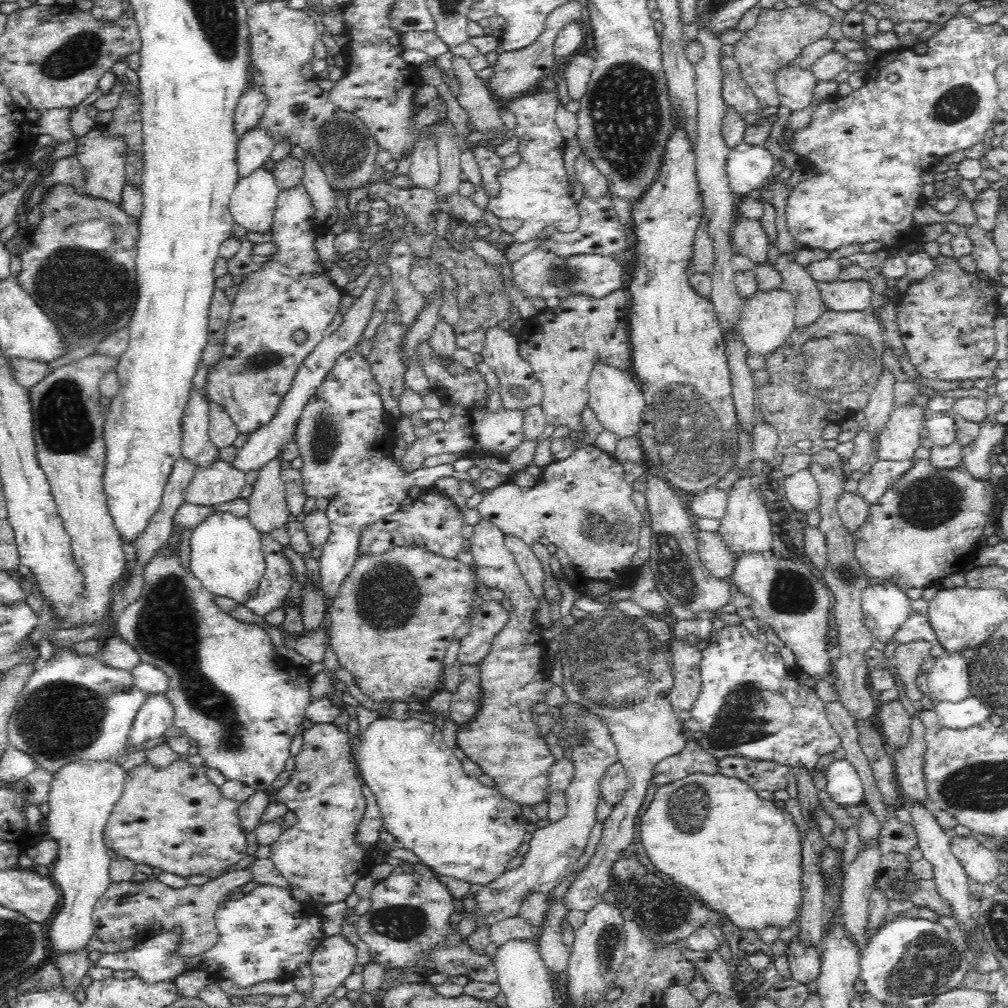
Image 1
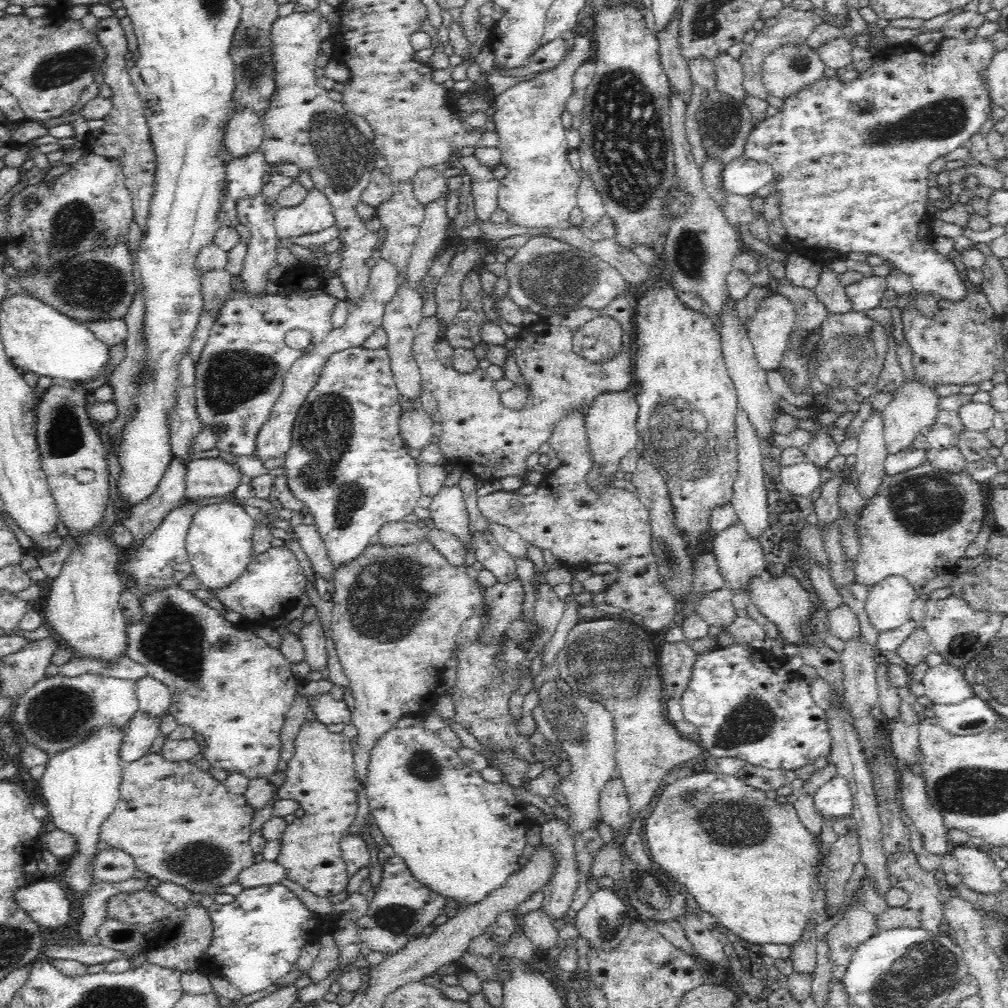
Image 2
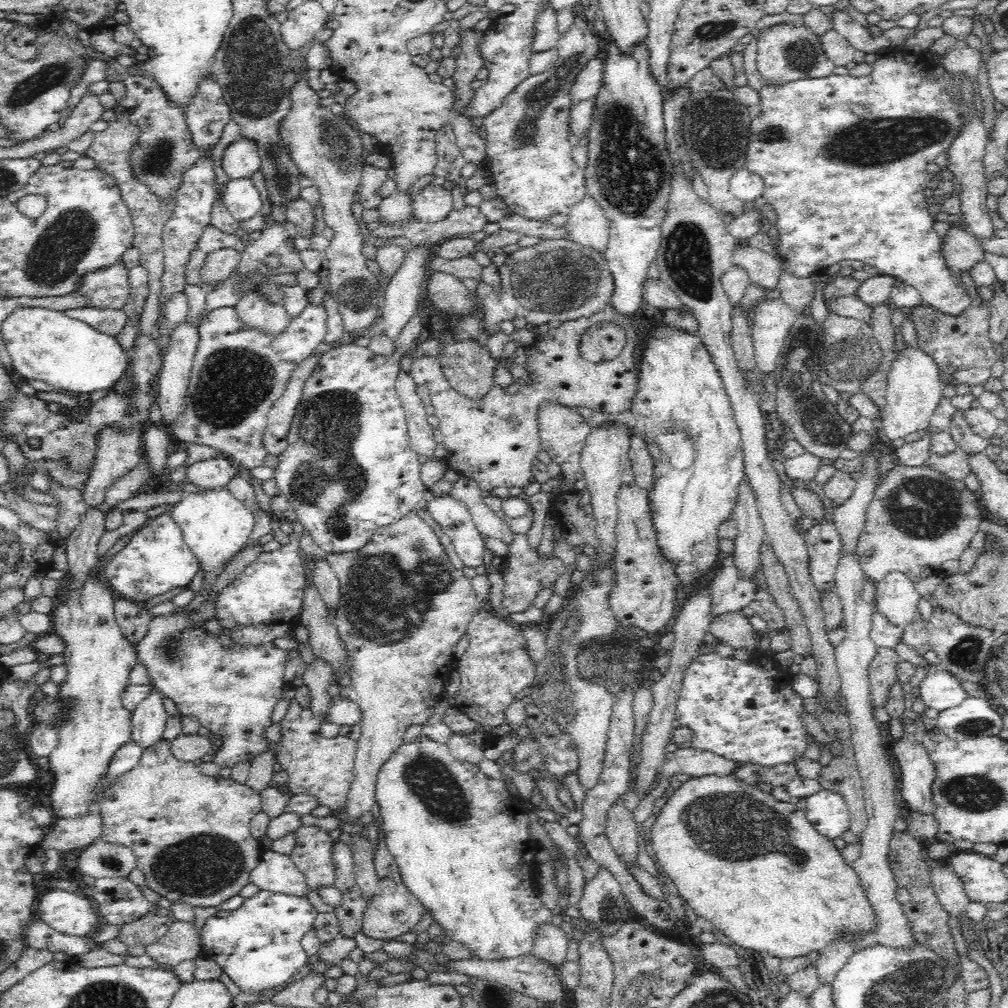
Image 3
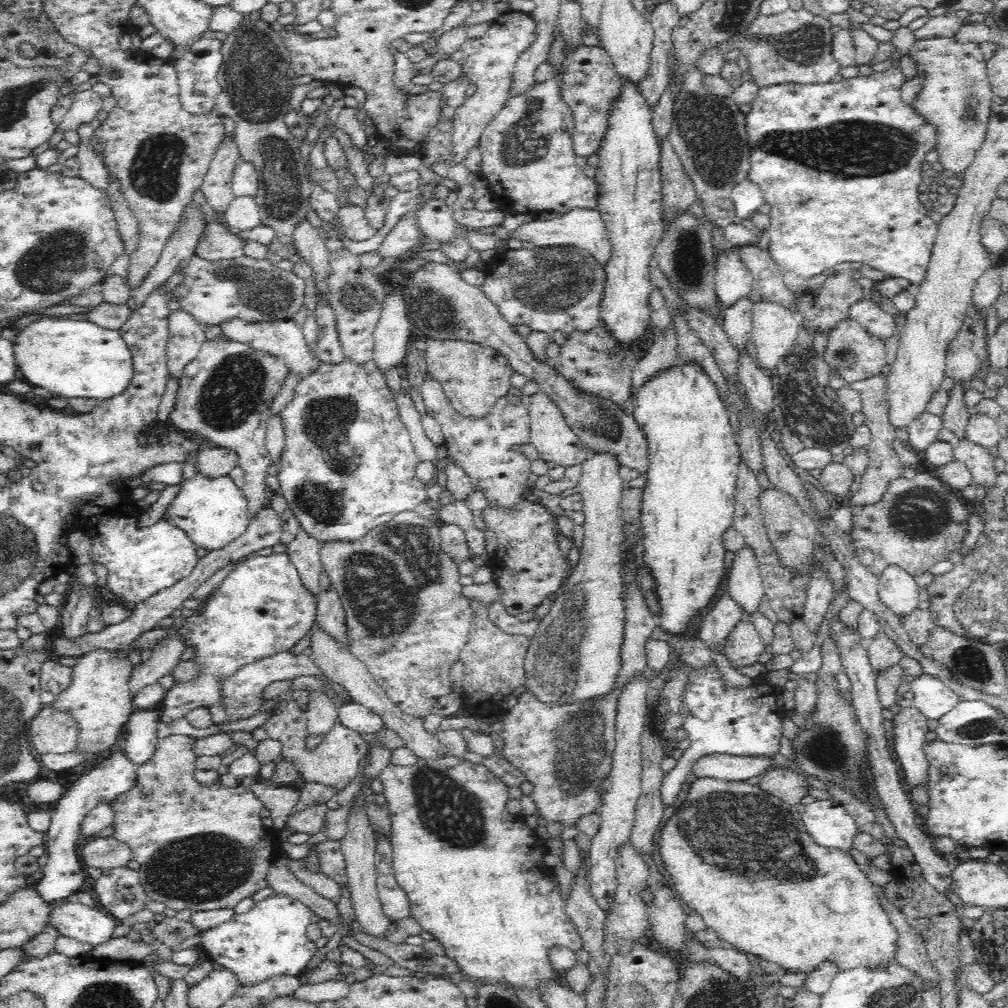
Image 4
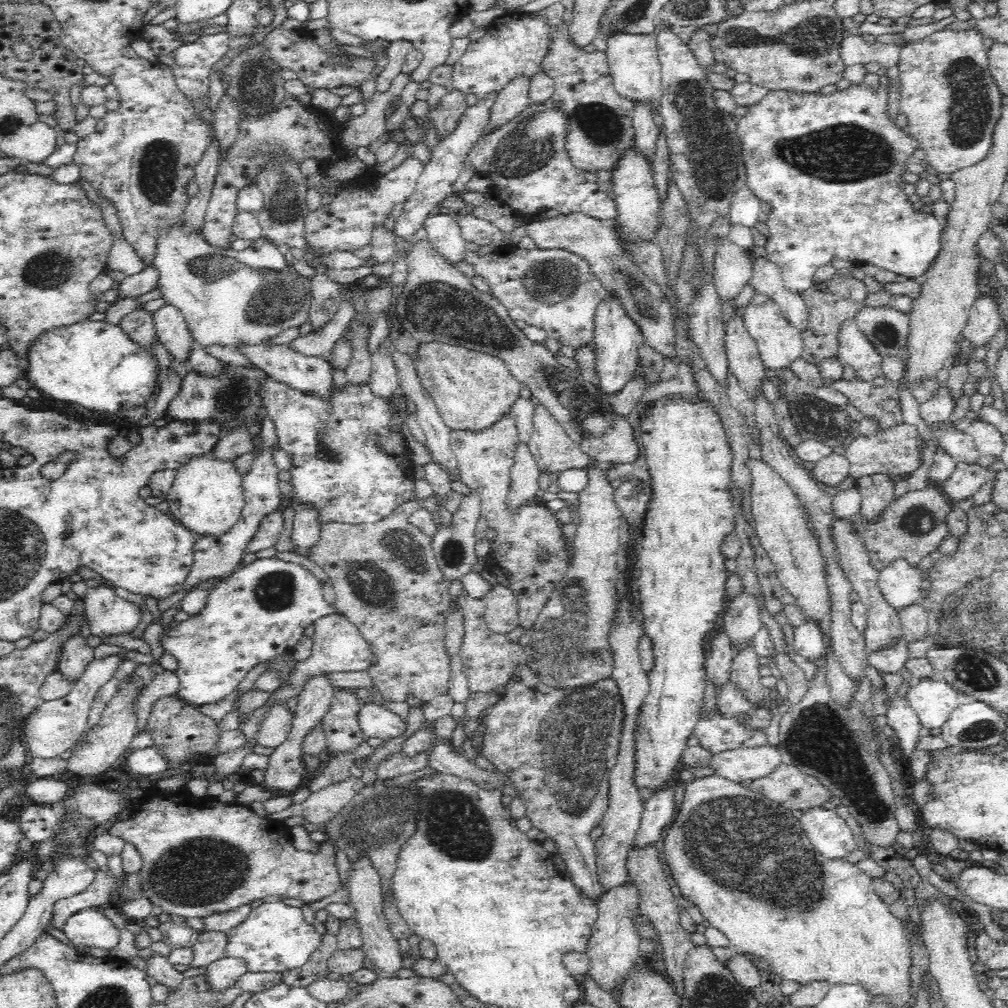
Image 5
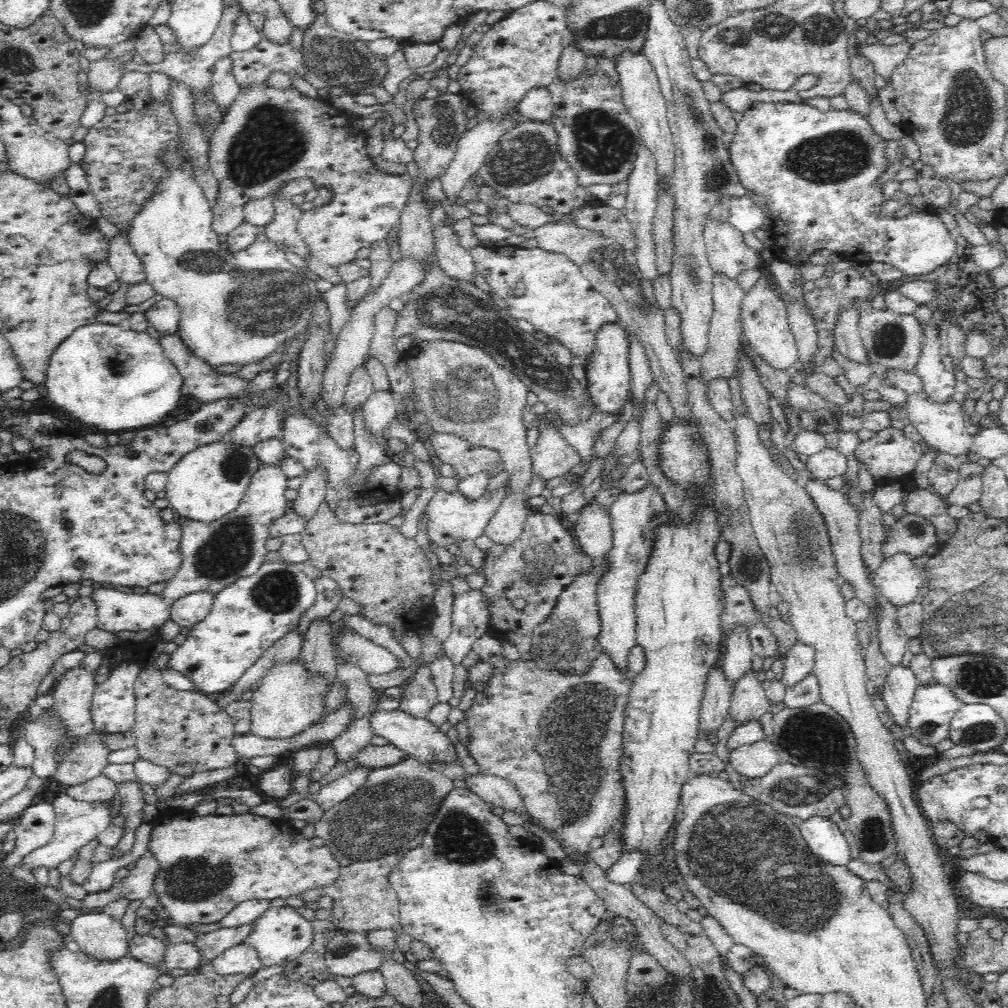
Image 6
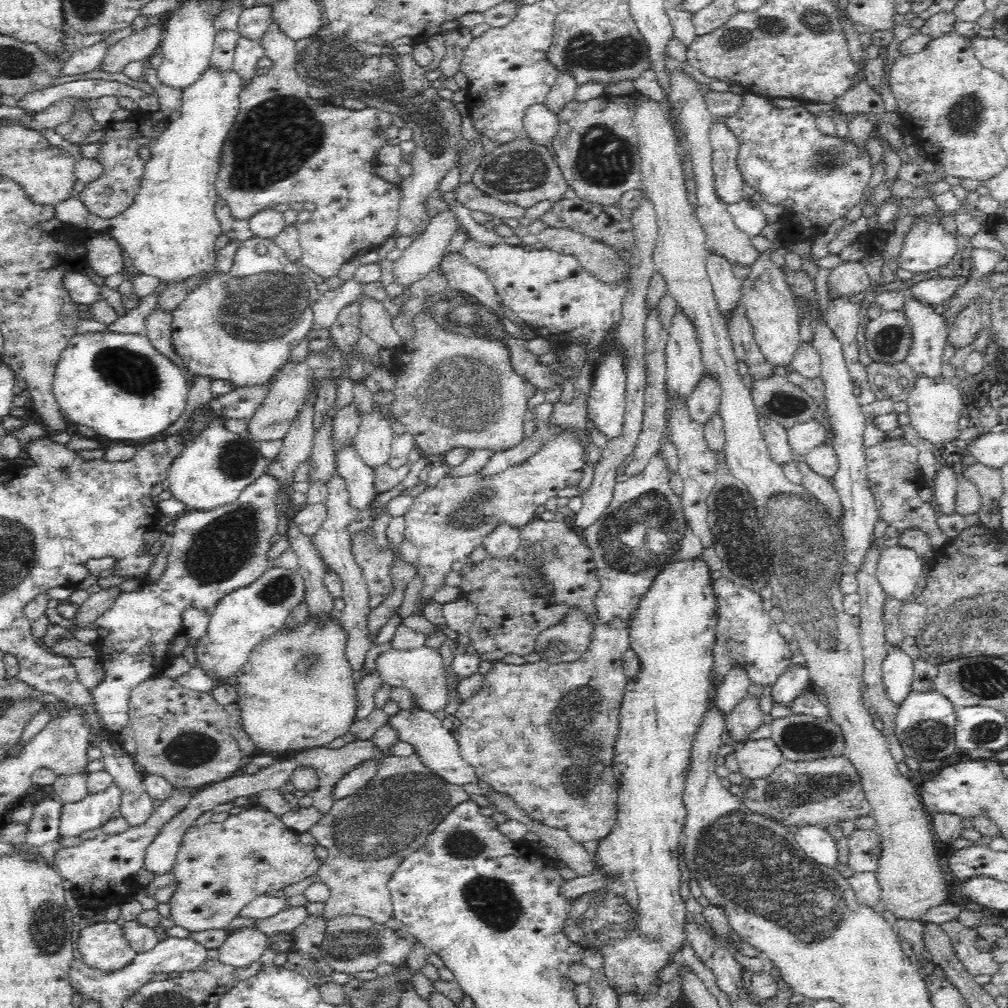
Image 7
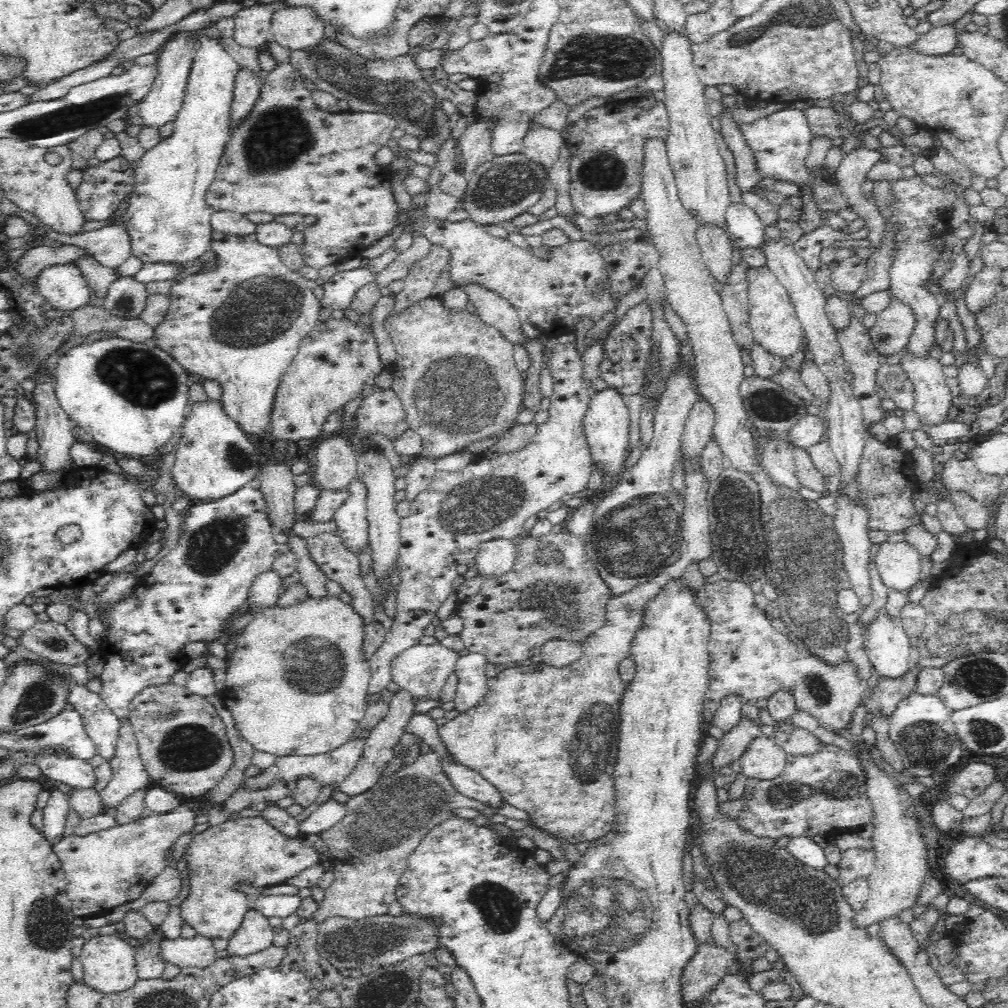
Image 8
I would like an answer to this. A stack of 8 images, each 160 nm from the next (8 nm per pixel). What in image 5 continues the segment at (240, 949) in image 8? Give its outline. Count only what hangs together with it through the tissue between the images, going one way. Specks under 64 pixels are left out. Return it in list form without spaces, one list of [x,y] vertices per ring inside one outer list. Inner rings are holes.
[[[220,957],[219,960],[208,964],[208,989],[220,991],[229,987],[248,970],[247,961],[240,957]]]

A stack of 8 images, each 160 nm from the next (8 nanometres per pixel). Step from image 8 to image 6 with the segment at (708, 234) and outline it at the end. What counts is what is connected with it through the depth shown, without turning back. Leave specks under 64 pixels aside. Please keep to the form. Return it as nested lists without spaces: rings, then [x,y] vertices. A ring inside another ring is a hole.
[[[720,272],[714,273],[712,278],[713,314],[709,324],[709,344],[706,354],[700,359],[699,380],[706,390],[716,380],[726,380],[734,376],[736,364],[739,363],[740,340],[742,323],[740,314],[746,292],[740,288],[736,279],[729,278]]]

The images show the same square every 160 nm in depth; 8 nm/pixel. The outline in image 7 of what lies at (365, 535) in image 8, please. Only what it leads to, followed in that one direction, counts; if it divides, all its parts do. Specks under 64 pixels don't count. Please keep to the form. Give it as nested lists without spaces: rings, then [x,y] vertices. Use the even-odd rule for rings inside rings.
[[[354,446],[342,448],[338,454],[337,468],[347,483],[349,508],[365,516],[370,502],[378,495],[374,488],[374,471],[359,459]]]

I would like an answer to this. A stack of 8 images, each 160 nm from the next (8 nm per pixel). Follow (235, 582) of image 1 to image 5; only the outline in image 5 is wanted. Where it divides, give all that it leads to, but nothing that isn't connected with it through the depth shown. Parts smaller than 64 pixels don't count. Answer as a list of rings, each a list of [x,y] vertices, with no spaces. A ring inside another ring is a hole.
[[[212,451],[190,457],[173,476],[174,484],[166,495],[175,519],[195,535],[219,535],[240,517],[245,505],[244,474],[234,459],[220,459]]]

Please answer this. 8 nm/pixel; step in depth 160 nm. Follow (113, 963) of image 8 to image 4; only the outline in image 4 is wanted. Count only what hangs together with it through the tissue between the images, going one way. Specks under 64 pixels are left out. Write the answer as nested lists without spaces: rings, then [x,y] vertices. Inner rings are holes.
[[[71,899],[49,913],[50,923],[62,936],[92,946],[107,944],[114,936],[118,920],[112,914]]]

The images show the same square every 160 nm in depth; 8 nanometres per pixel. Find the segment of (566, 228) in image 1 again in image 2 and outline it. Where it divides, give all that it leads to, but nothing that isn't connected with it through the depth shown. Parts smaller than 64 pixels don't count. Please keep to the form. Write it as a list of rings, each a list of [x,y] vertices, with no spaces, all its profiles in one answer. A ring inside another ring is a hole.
[[[574,31],[572,46],[550,72],[536,74],[534,78],[518,82],[496,96],[494,106],[496,112],[491,113],[494,120],[495,134],[497,135],[496,148],[502,154],[500,164],[506,168],[506,176],[499,180],[498,208],[502,208],[509,216],[508,219],[515,224],[528,228],[568,228],[570,214],[577,206],[577,190],[582,182],[582,172],[574,170],[568,163],[569,146],[562,125],[562,112],[566,110],[567,100],[573,91],[573,80],[578,68],[592,60],[592,40],[590,35]]]

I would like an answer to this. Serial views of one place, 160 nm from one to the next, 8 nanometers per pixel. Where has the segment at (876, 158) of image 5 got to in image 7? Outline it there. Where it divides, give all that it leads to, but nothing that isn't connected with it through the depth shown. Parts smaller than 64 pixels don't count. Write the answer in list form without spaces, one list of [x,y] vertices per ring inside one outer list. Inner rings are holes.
[[[744,90],[740,94],[744,99],[742,106],[723,123],[739,142],[738,167],[744,182],[760,193],[762,201],[784,208],[784,216],[779,220],[782,229],[779,238],[786,244],[798,240],[811,241],[862,200],[863,190],[872,176],[870,153],[855,148],[847,137],[822,134],[816,127],[815,118],[803,106],[778,108],[769,104],[764,96]],[[938,222],[913,224],[904,238],[899,267],[910,273],[939,270],[958,252],[955,234],[950,234]]]

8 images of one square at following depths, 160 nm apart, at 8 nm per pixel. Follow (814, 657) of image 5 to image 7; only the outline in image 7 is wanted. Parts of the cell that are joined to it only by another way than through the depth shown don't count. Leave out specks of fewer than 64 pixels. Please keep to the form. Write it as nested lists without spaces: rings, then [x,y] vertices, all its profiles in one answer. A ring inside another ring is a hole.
[[[798,659],[794,666],[790,666],[790,670],[786,670],[772,686],[772,701],[774,704],[790,709],[794,700],[803,694],[811,684],[806,665],[803,660]]]

